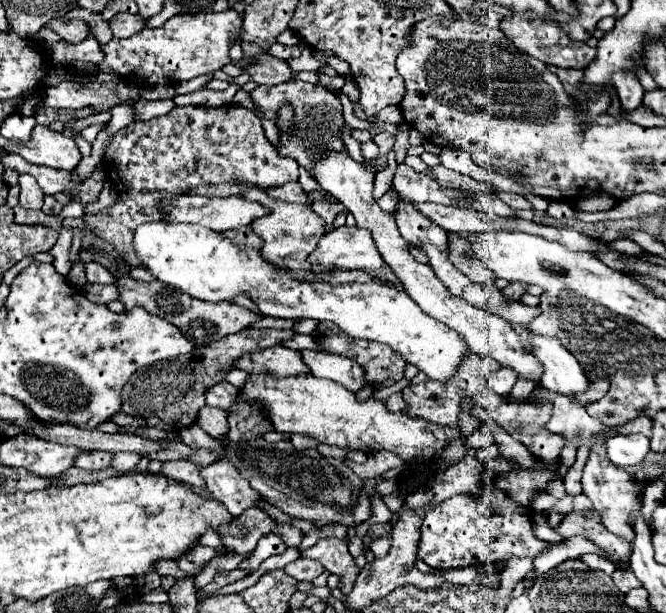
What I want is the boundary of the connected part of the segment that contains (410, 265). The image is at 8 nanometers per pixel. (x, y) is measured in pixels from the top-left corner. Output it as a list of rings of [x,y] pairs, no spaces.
[[[327,153],[321,161],[315,161],[315,169],[313,169],[313,177],[317,179],[317,183],[331,193],[337,201],[341,201],[355,217],[357,227],[365,227],[373,233],[375,245],[383,257],[383,261],[393,269],[393,273],[397,275],[397,279],[405,285],[405,293],[409,293],[409,297],[433,319],[443,321],[445,325],[449,325],[451,329],[455,329],[459,335],[465,337],[469,349],[481,357],[495,357],[499,361],[501,367],[509,367],[515,371],[517,379],[525,379],[535,383],[537,387],[541,387],[541,377],[543,377],[543,369],[537,361],[537,357],[533,357],[533,353],[529,349],[525,349],[525,345],[521,343],[519,335],[515,333],[515,329],[511,327],[509,321],[505,321],[503,317],[497,317],[489,311],[477,309],[473,305],[469,305],[467,301],[463,301],[461,297],[455,297],[447,291],[447,287],[437,279],[437,275],[433,273],[433,269],[427,263],[419,263],[415,261],[409,251],[407,251],[407,241],[401,237],[395,217],[391,213],[385,213],[373,199],[373,179],[375,173],[367,171],[363,165],[355,163],[349,153]]]

